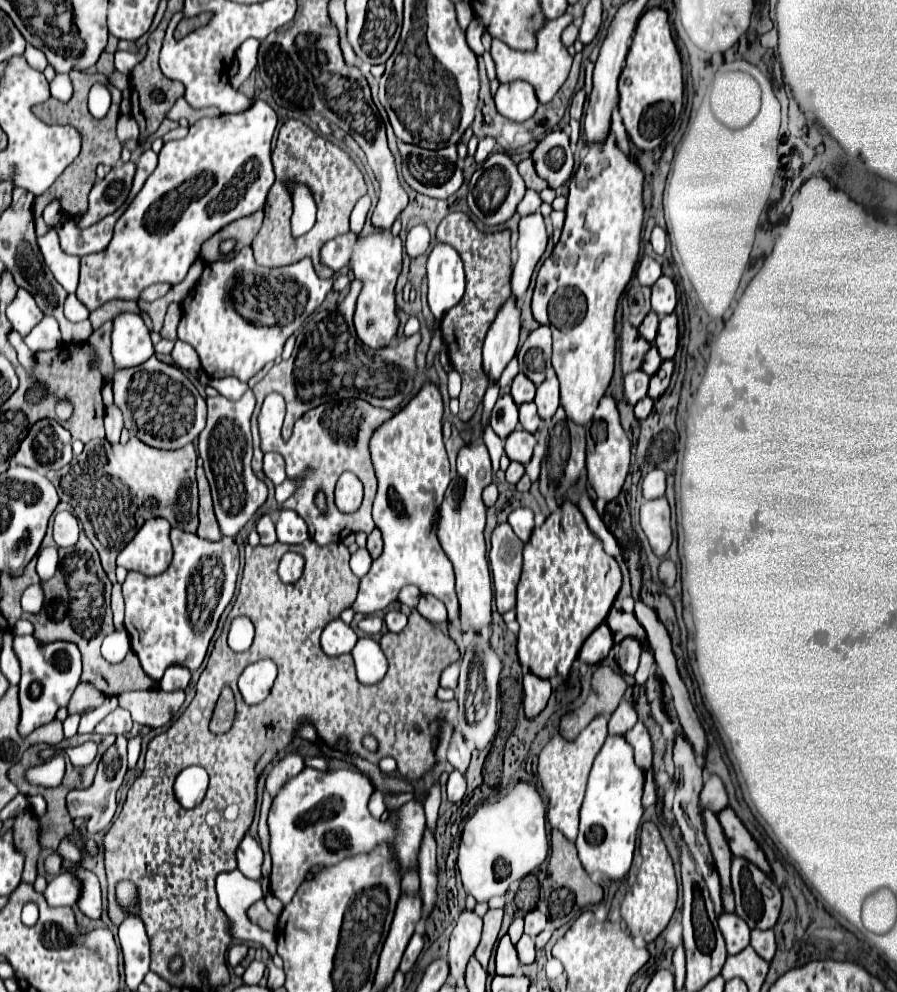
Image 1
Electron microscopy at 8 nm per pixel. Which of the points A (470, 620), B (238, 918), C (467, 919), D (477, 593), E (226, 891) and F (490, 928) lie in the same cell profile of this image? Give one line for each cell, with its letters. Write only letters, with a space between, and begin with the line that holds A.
A D
B E
C
F

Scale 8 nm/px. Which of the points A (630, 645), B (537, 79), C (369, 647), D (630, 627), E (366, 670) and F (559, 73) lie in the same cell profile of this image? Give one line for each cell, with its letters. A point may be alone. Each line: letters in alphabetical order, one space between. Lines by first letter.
A
B F
C E
D

